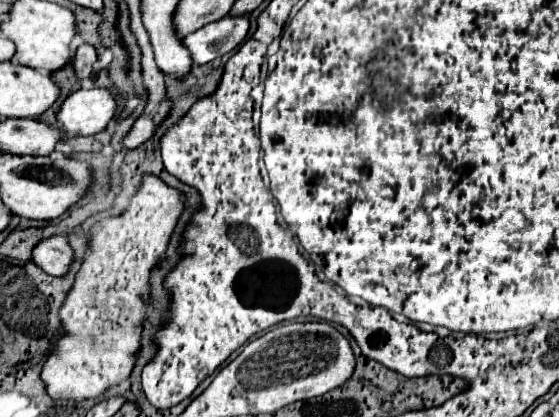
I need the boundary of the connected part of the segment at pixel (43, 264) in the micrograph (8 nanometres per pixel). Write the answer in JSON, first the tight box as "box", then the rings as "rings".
{"box":[34,236,74,276],"rings":[[[52,236],[42,240],[34,252],[34,264],[40,266],[50,276],[66,276],[74,260],[74,250],[68,244],[66,236]]]}

